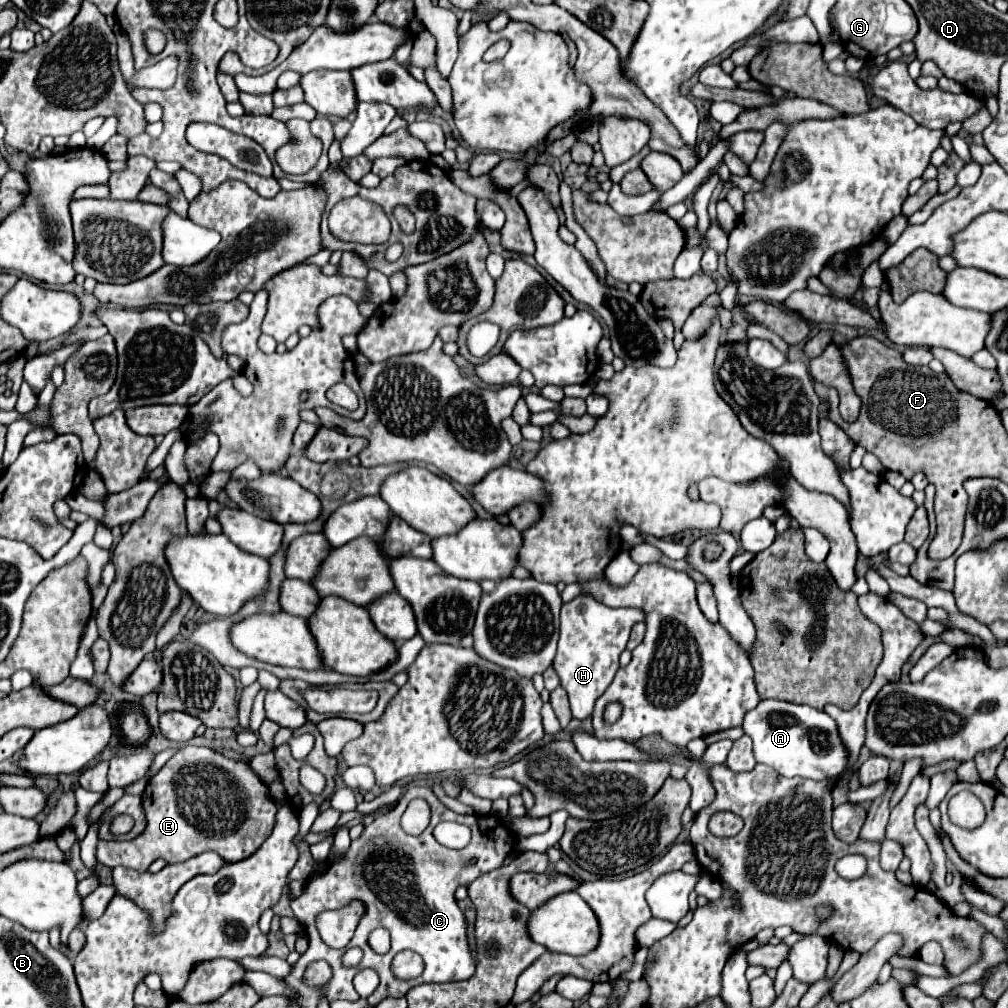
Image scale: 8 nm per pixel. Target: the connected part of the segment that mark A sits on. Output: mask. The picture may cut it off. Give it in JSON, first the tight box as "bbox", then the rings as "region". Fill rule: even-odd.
{"bbox":[743,699,845,781],"region":[[[763,699],[745,715],[743,731],[753,739],[757,763],[773,767],[783,777],[805,777],[821,781],[845,771],[845,747],[839,739],[835,721],[825,711],[781,699]]]}

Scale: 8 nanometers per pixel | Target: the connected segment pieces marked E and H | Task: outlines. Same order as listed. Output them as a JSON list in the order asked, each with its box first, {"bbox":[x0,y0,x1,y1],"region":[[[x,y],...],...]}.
[{"bbox":[97,745,277,871],"region":[[[187,745],[181,751],[177,751],[161,767],[161,771],[147,783],[143,807],[147,815],[145,831],[131,841],[99,839],[97,861],[101,861],[107,867],[121,865],[135,871],[147,871],[147,867],[155,859],[165,859],[167,863],[179,863],[199,853],[215,851],[225,861],[235,863],[259,849],[259,845],[269,837],[275,825],[275,813],[277,813],[269,787],[261,783],[261,779],[249,769],[245,761],[233,761],[209,747],[193,747],[193,745]]]},{"bbox":[553,595,643,721],"region":[[[579,595],[561,607],[561,639],[553,667],[569,695],[573,717],[583,721],[593,713],[595,699],[609,687],[617,669],[619,655],[623,653],[631,627],[643,621],[639,609],[607,609],[593,597]]]}]

